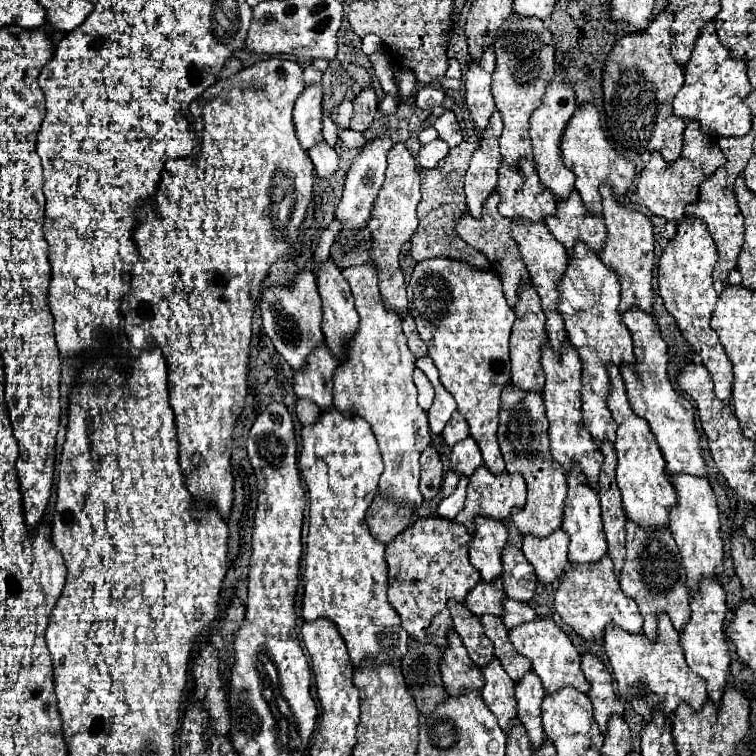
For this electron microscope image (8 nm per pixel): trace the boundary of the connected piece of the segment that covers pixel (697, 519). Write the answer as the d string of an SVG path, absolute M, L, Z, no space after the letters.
M682 473L678 477L670 477L670 481L678 493L678 501L674 503L674 509L670 509L670 531L682 555L682 565L688 577L686 585L690 591L696 591L698 581L702 577L718 575L716 571L720 569L722 559L724 559L716 495L706 477L690 477Z

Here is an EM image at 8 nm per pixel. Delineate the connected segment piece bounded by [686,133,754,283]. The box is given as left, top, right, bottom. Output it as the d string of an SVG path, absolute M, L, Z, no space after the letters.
M746 133L742 137L720 137L718 145L720 145L722 153L726 155L726 163L722 167L718 167L714 171L714 175L708 177L700 185L698 201L686 207L686 217L698 217L708 225L708 231L710 231L710 235L716 243L716 251L718 251L718 263L714 267L714 281L720 281L720 283L724 283L728 273L736 267L736 259L738 259L738 253L744 243L744 217L742 217L742 213L738 209L738 201L734 197L734 181L744 171L748 159L752 157L752 141L754 141L752 133Z

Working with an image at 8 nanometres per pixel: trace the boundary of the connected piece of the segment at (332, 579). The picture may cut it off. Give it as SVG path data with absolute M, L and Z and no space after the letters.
M336 407L320 413L314 425L302 427L302 451L298 457L300 475L308 485L310 499L310 531L306 539L304 555L304 595L302 595L302 617L314 621L328 617L340 631L348 645L352 663L358 667L364 657L376 657L378 661L400 661L408 649L408 633L404 631L398 613L386 597L388 589L388 565L384 561L384 547L376 541L366 525L366 509L370 507L384 463L378 451L376 437L366 419L358 415L342 415Z

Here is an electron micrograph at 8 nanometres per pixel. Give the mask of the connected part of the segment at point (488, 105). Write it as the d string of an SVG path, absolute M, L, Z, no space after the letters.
M488 45L484 49L484 55L480 61L468 59L468 71L464 79L464 91L466 91L466 107L470 109L478 131L486 129L486 123L490 121L490 115L496 111L492 93L490 93L490 83L492 83L492 73L494 73L496 57L494 57L494 47Z

